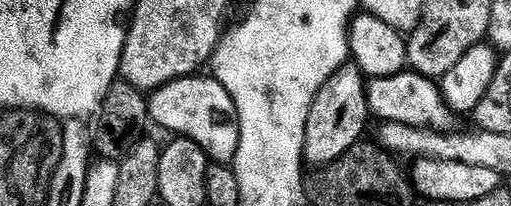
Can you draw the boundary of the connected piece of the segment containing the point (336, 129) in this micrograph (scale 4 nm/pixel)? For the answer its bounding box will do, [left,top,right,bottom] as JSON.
[304,61,370,167]

